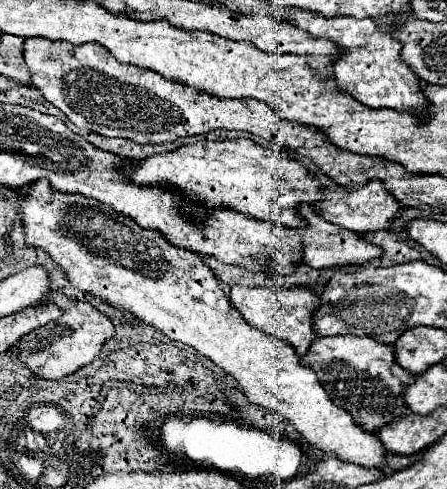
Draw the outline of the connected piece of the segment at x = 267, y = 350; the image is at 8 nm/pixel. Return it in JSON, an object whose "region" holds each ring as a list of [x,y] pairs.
{"region":[[[35,180],[21,188],[19,208],[23,216],[21,224],[25,230],[25,246],[39,248],[45,254],[49,254],[61,266],[65,278],[71,282],[73,288],[93,294],[101,298],[105,304],[117,310],[125,310],[135,318],[143,320],[145,324],[161,330],[171,340],[195,348],[201,356],[217,364],[225,374],[233,376],[237,380],[239,390],[251,404],[269,408],[271,412],[285,416],[309,448],[331,452],[339,460],[361,464],[363,468],[383,468],[385,448],[381,440],[377,440],[375,434],[365,432],[359,424],[353,422],[349,412],[333,404],[325,388],[319,384],[317,374],[301,362],[301,358],[289,344],[245,322],[245,318],[239,314],[237,308],[233,308],[233,304],[221,290],[219,280],[213,276],[209,266],[205,266],[197,252],[173,246],[161,232],[139,226],[129,216],[115,212],[111,206],[101,204],[95,198],[53,190],[49,180]]]}

